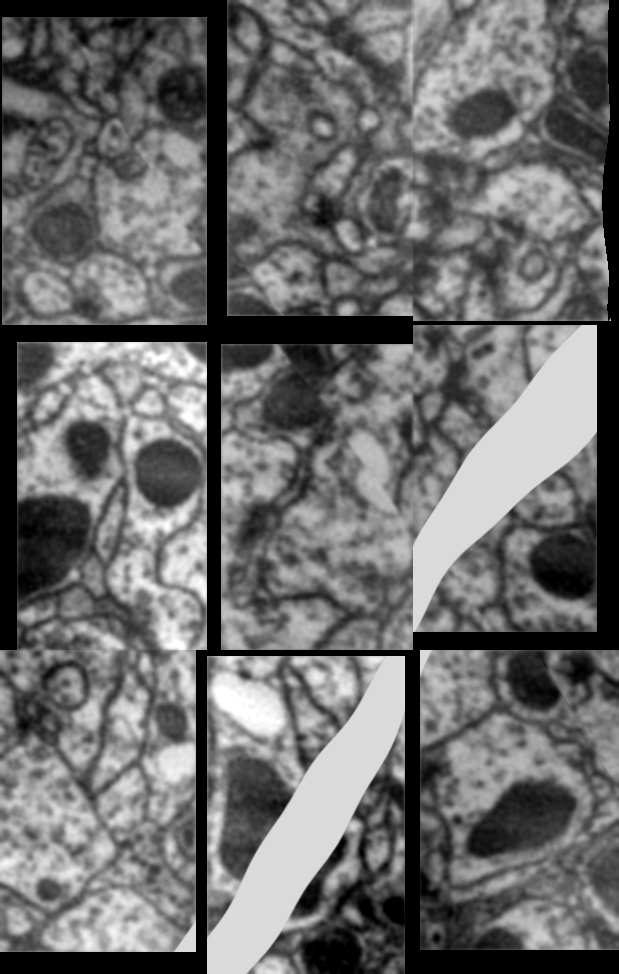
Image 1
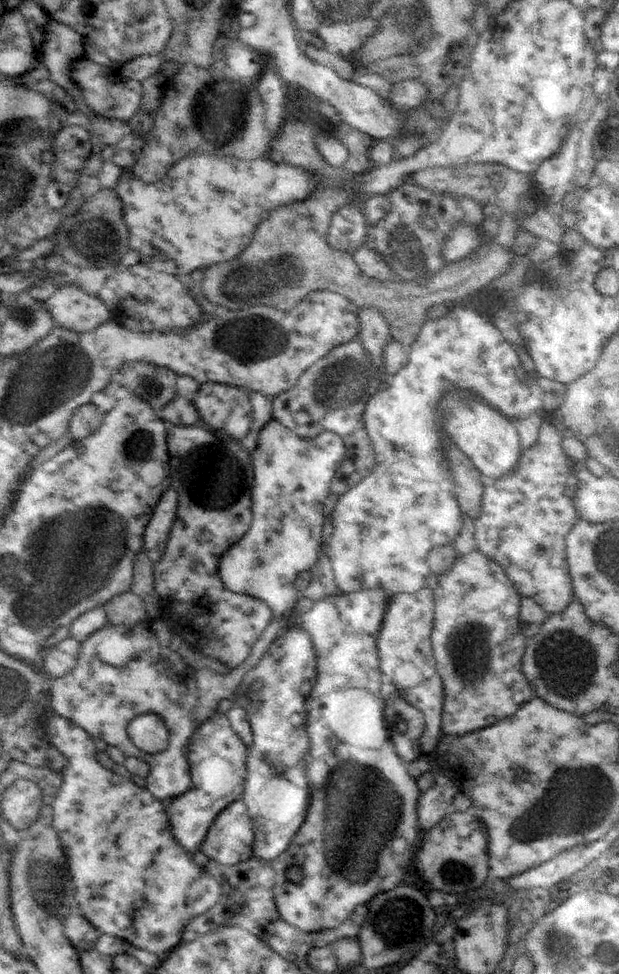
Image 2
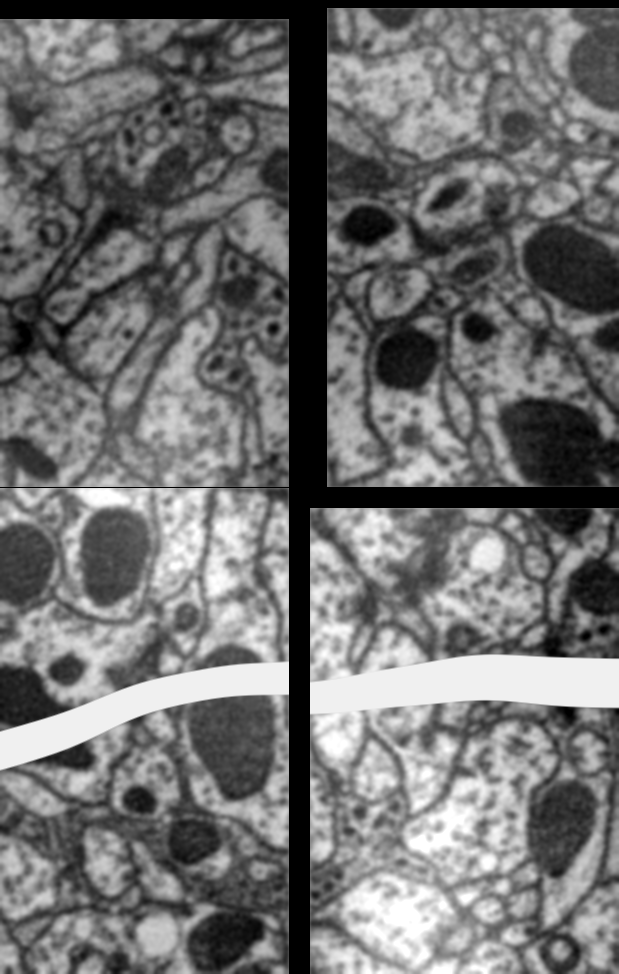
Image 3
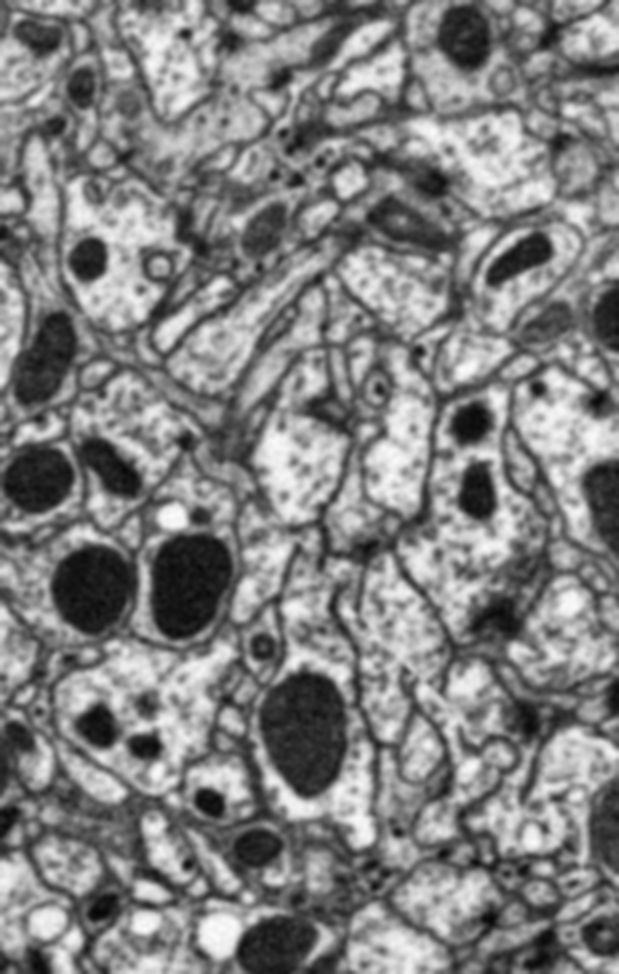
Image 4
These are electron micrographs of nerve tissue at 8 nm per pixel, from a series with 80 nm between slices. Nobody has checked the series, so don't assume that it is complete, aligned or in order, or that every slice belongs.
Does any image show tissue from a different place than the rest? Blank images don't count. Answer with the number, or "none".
none

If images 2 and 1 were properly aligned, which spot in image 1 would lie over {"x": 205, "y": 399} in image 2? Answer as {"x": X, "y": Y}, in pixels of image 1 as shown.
{"x": 171, "y": 397}

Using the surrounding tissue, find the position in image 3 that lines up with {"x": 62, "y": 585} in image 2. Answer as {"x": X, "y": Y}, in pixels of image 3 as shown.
{"x": 559, "y": 475}

